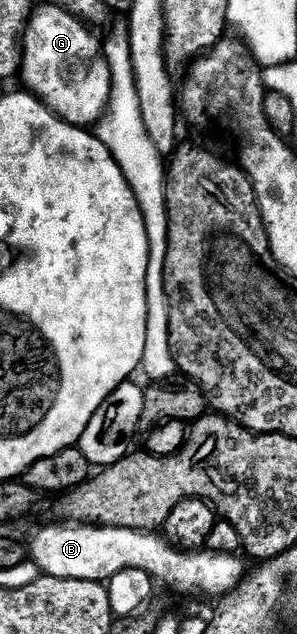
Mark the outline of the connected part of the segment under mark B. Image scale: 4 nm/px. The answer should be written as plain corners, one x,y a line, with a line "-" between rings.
56,521
50,527
41,527
33,535
33,540
28,540
27,551
31,556
32,562
36,563
37,570
42,576
50,575
56,579
86,579
87,581
108,581
111,577
115,577
115,573
123,573
123,569
139,569
140,571
147,571
149,576
158,584
166,583
169,587
174,587
177,591
198,591
201,595
219,595
225,597
235,588
241,585
244,580
245,573
243,573
243,563
240,556
236,554
216,553
207,549
198,551
182,549
180,546
174,545
168,538
160,539
160,534
150,533
147,531
136,531
135,529
123,529
122,527
104,527
95,523
74,522
74,521

